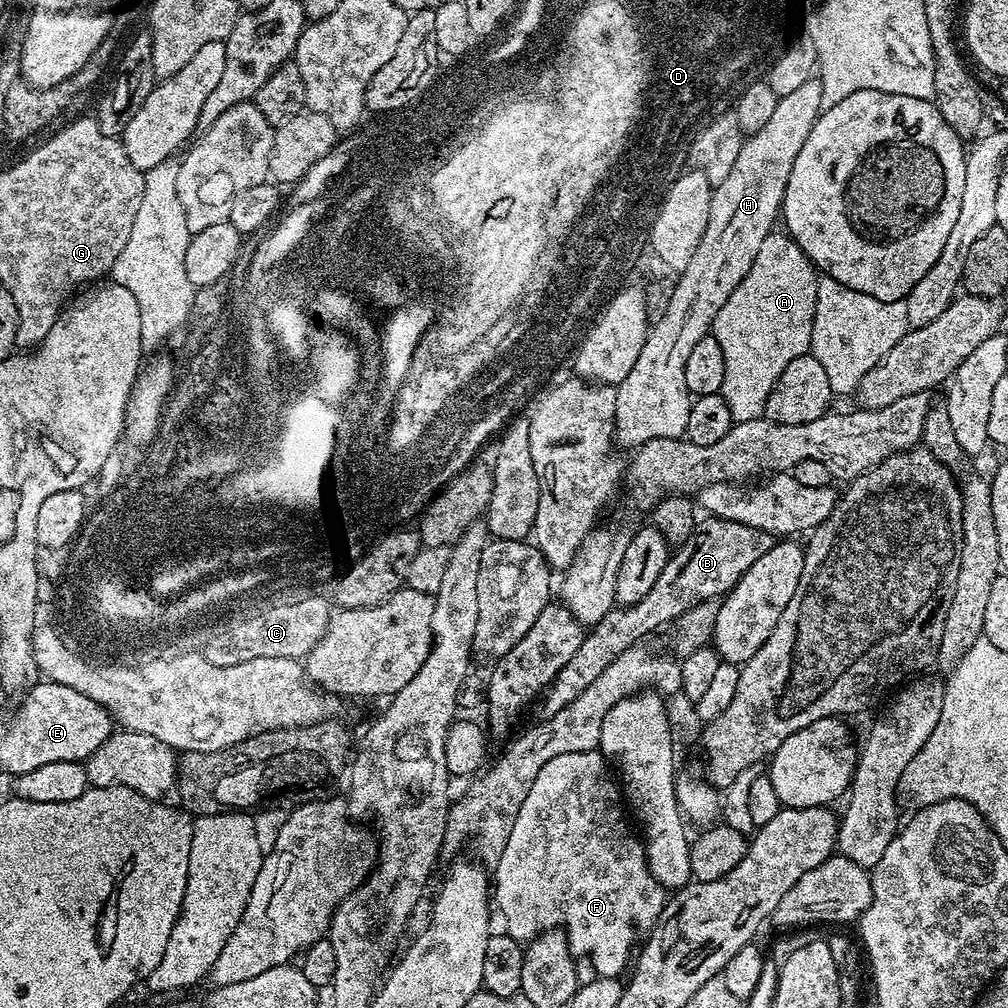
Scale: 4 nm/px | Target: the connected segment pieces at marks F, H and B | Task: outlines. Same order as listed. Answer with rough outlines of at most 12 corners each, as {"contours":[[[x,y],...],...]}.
{"contours":[[[599,750],[550,758],[494,865],[507,935],[629,967],[666,889]],[[777,99],[713,187],[706,234],[616,388],[614,440],[687,433],[686,358],[774,231],[821,113]],[[709,515],[646,598],[613,606],[543,693],[558,714],[686,610],[722,598],[778,543]]]}

